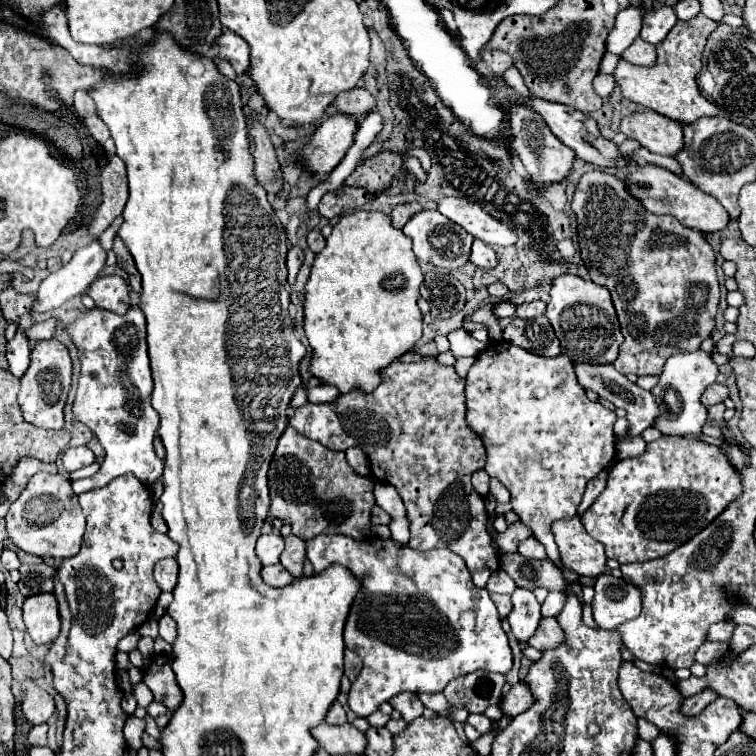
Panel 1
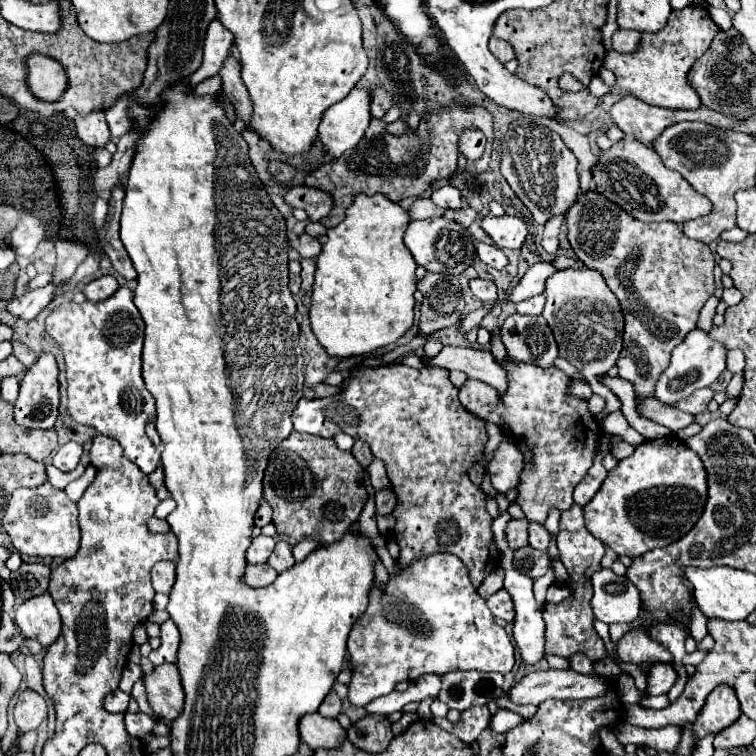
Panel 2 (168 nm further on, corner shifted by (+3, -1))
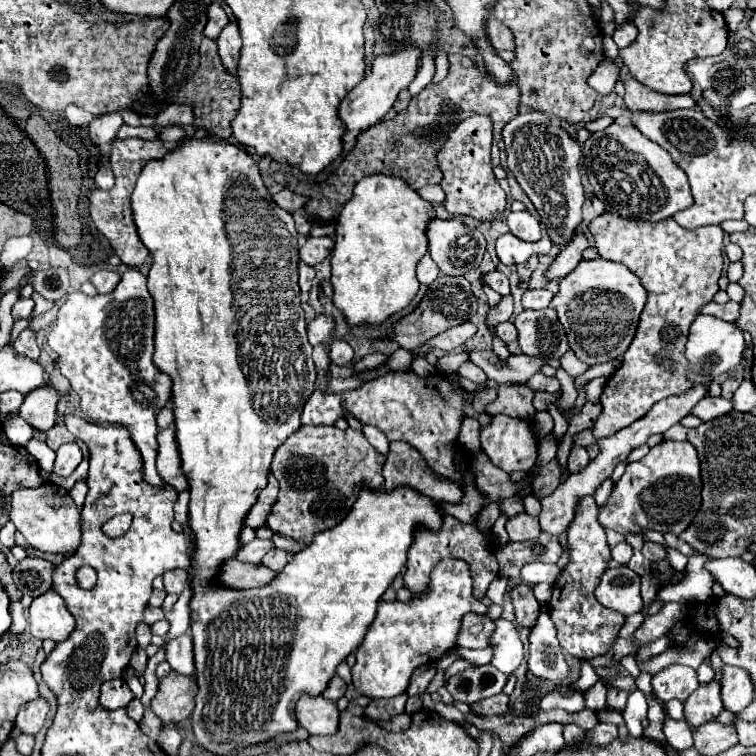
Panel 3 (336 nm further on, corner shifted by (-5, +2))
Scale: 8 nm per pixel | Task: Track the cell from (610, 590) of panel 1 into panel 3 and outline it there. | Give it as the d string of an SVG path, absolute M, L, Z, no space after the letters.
M607 568L601 578L601 584L595 590L595 596L603 606L617 610L623 616L629 616L643 608L639 586L641 578L631 568Z

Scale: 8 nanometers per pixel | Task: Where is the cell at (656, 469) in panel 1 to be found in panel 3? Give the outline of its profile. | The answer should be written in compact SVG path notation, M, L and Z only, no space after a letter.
M663 440L659 446L651 448L649 454L637 462L627 464L625 474L621 480L615 484L613 494L607 500L607 506L601 508L599 512L599 522L607 528L613 528L617 532L641 532L641 528L653 528L657 532L673 532L681 534L697 514L701 506L701 466L697 458L697 450L689 442L671 442Z

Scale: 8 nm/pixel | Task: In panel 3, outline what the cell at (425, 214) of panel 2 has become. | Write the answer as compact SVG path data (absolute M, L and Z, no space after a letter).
M471 116L471 118L465 118L463 122L459 122L451 134L447 136L443 148L437 152L437 162L439 162L439 168L441 172L447 172L447 188L443 184L443 190L447 192L447 200L445 200L445 208L455 214L455 216L473 216L475 220L495 220L503 214L505 206L507 206L507 196L503 192L503 188L499 186L495 174L493 174L493 168L491 168L491 162L489 162L489 156L491 156L491 118L487 116Z

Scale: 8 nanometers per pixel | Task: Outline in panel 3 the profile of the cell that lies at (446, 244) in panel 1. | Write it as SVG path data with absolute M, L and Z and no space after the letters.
M459 220L429 222L429 252L443 274L463 276L479 268L485 254L485 238L479 230L465 226Z

